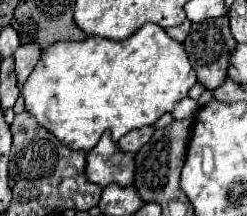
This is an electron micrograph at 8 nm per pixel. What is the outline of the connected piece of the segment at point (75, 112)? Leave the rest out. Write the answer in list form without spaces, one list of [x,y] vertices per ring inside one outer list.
[[[146,23],[132,37],[124,41],[110,41],[102,37],[88,37],[82,43],[56,43],[42,53],[38,65],[30,73],[22,87],[26,109],[38,119],[42,127],[54,133],[66,147],[90,151],[104,131],[110,131],[112,141],[134,129],[154,125],[164,113],[172,113],[178,101],[188,97],[188,91],[196,83],[194,67],[182,43],[174,41],[160,25]]]

